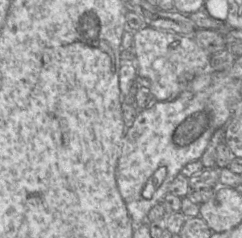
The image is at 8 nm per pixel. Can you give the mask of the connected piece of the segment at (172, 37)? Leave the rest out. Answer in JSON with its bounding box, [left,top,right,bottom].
[133,26,212,101]

